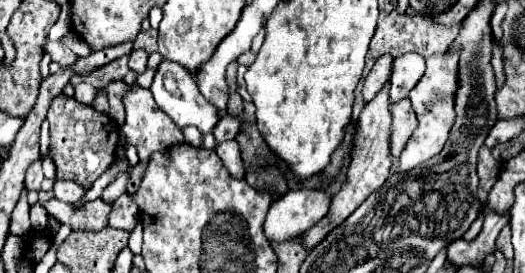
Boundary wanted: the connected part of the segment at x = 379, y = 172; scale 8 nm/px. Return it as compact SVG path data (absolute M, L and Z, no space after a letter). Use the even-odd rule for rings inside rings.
M386 83L386 87L370 101L366 103L358 127L356 127L356 149L352 151L352 161L346 169L346 183L340 187L340 191L334 195L334 201L330 205L328 215L312 229L308 229L308 233L300 235L302 243L306 249L316 247L336 225L340 225L348 215L354 213L354 209L376 189L380 189L384 185L384 181L390 175L390 167L392 167L392 157L390 157L390 121L392 121L392 113L390 113L390 101L388 101L388 89L390 83Z

